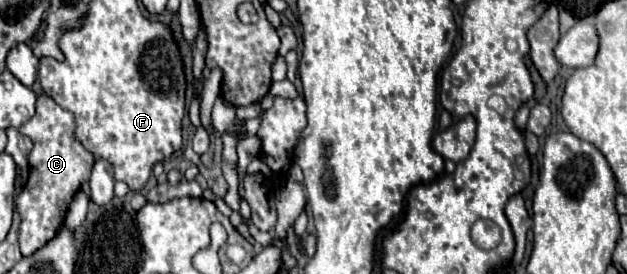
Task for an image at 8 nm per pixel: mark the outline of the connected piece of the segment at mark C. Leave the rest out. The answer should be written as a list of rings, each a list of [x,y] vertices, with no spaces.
[[[41,94],[35,102],[35,116],[25,122],[19,132],[29,136],[33,148],[29,152],[29,178],[17,196],[17,214],[21,218],[17,228],[17,240],[23,256],[35,254],[41,246],[45,246],[65,224],[67,208],[73,196],[89,182],[93,170],[93,156],[77,144],[73,136],[73,114],[63,110],[51,96]]]

